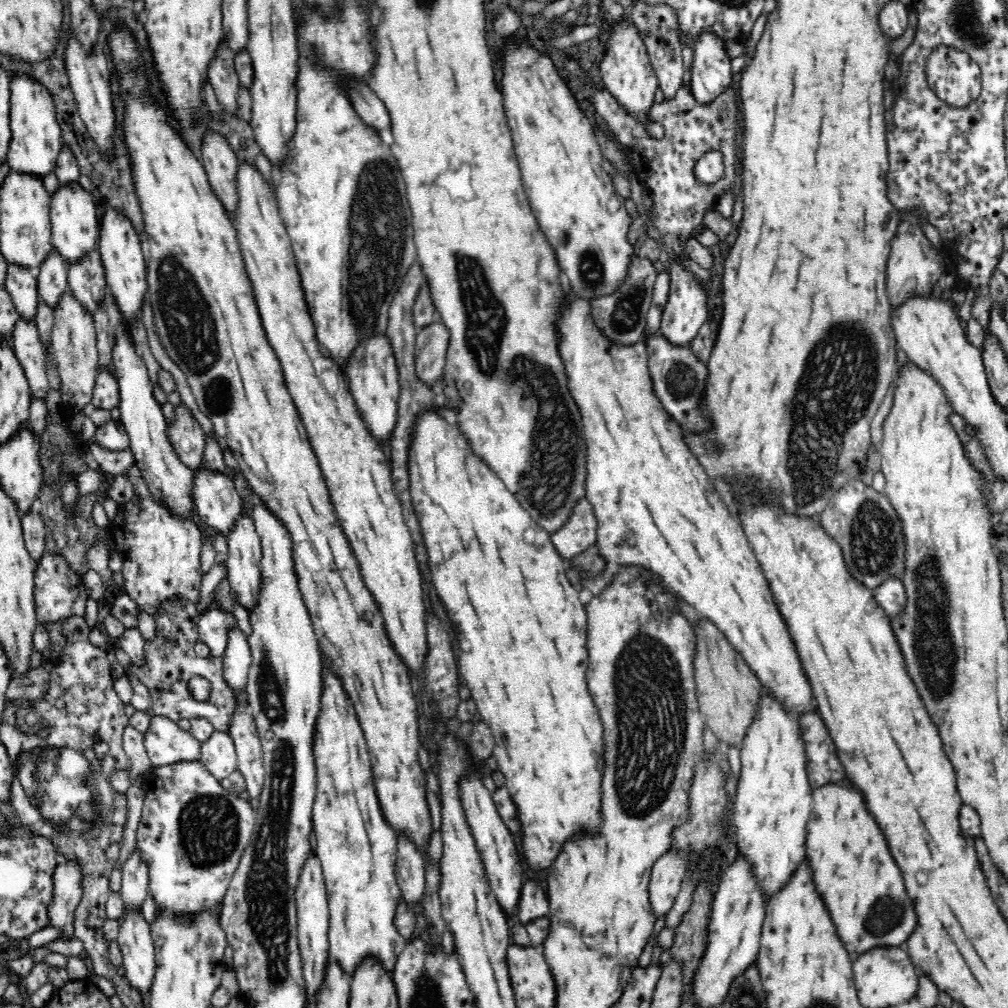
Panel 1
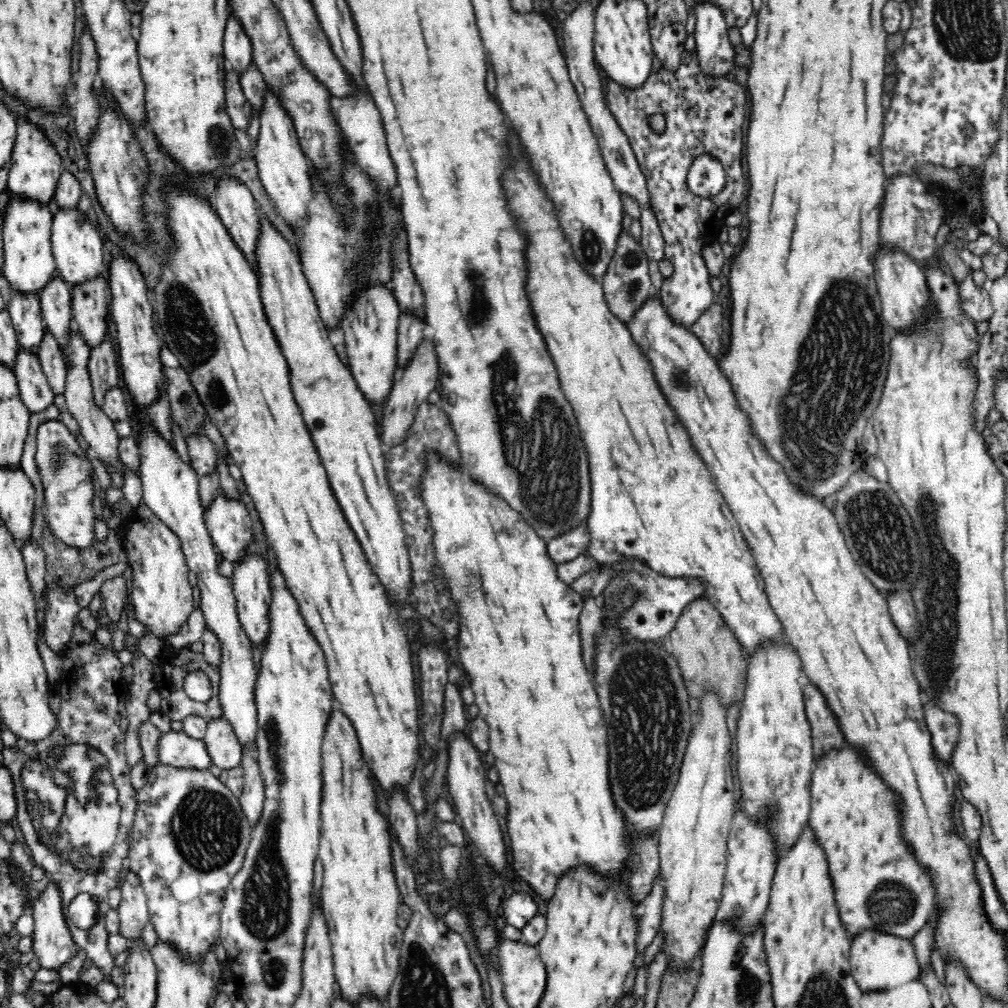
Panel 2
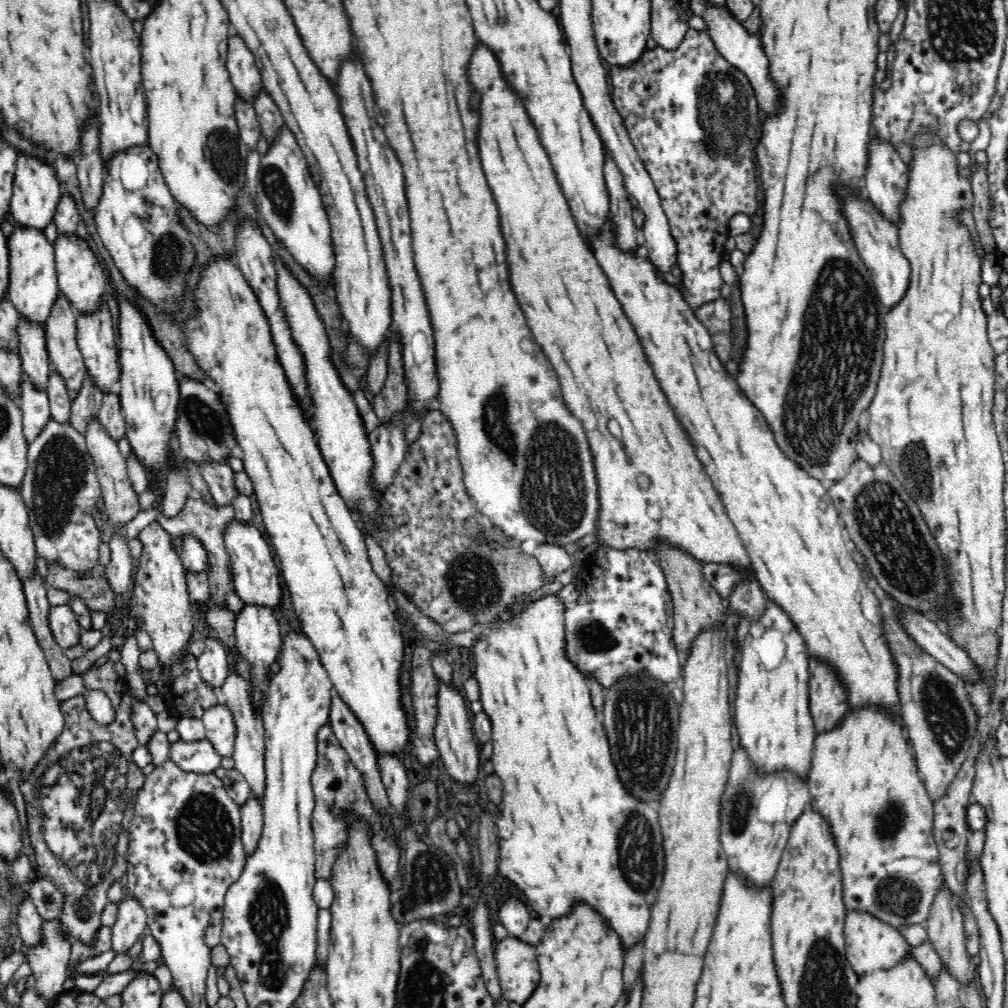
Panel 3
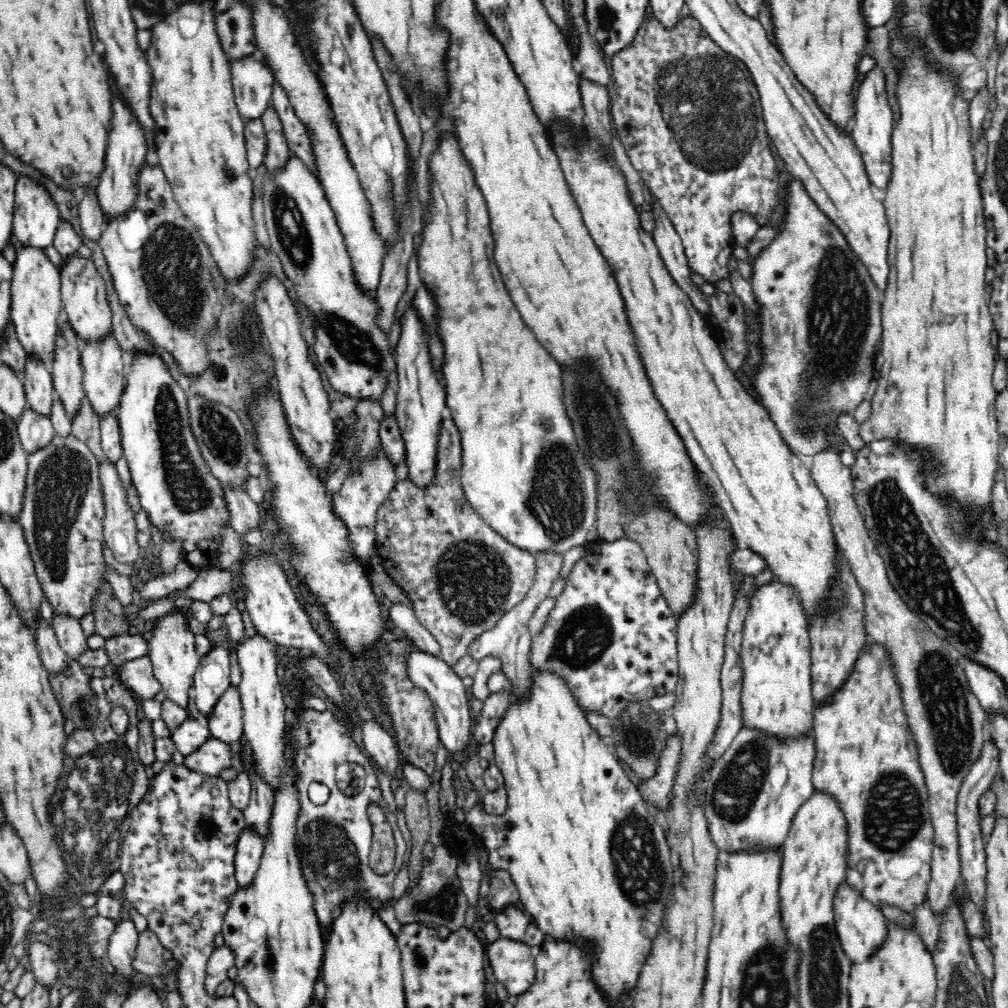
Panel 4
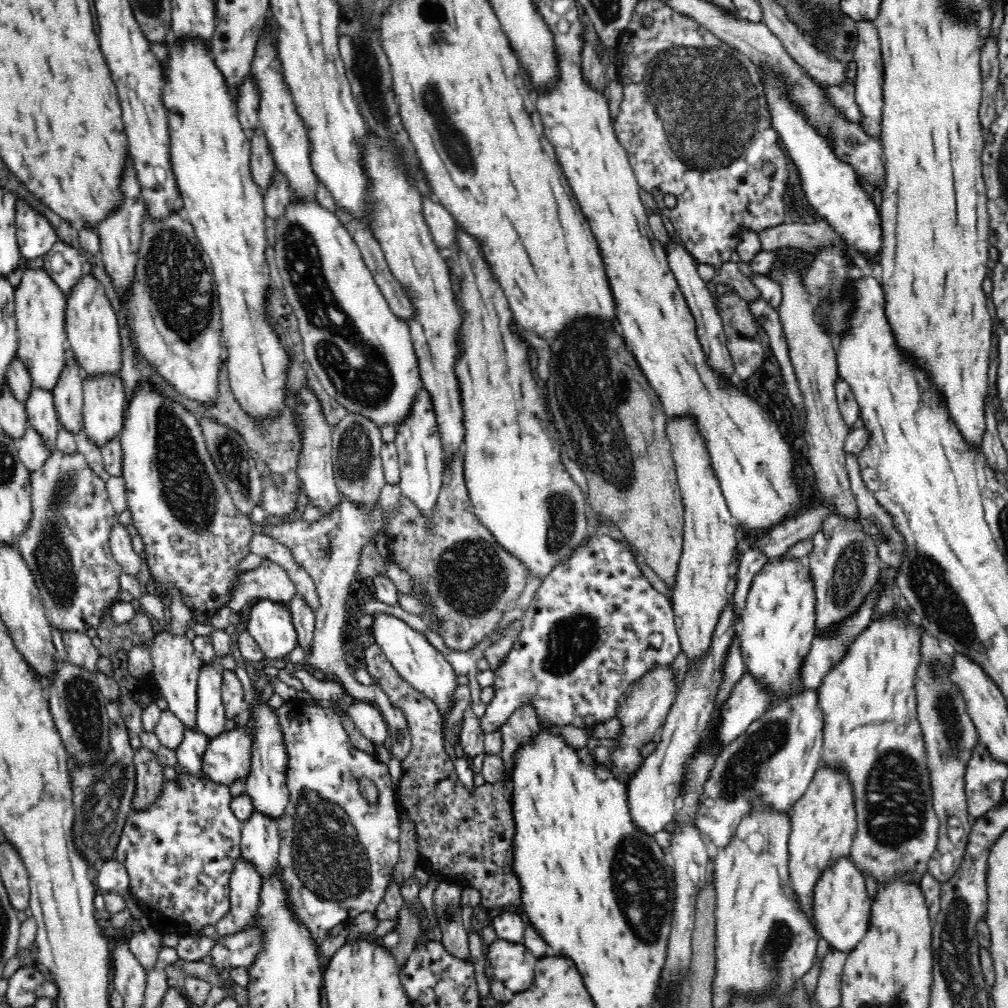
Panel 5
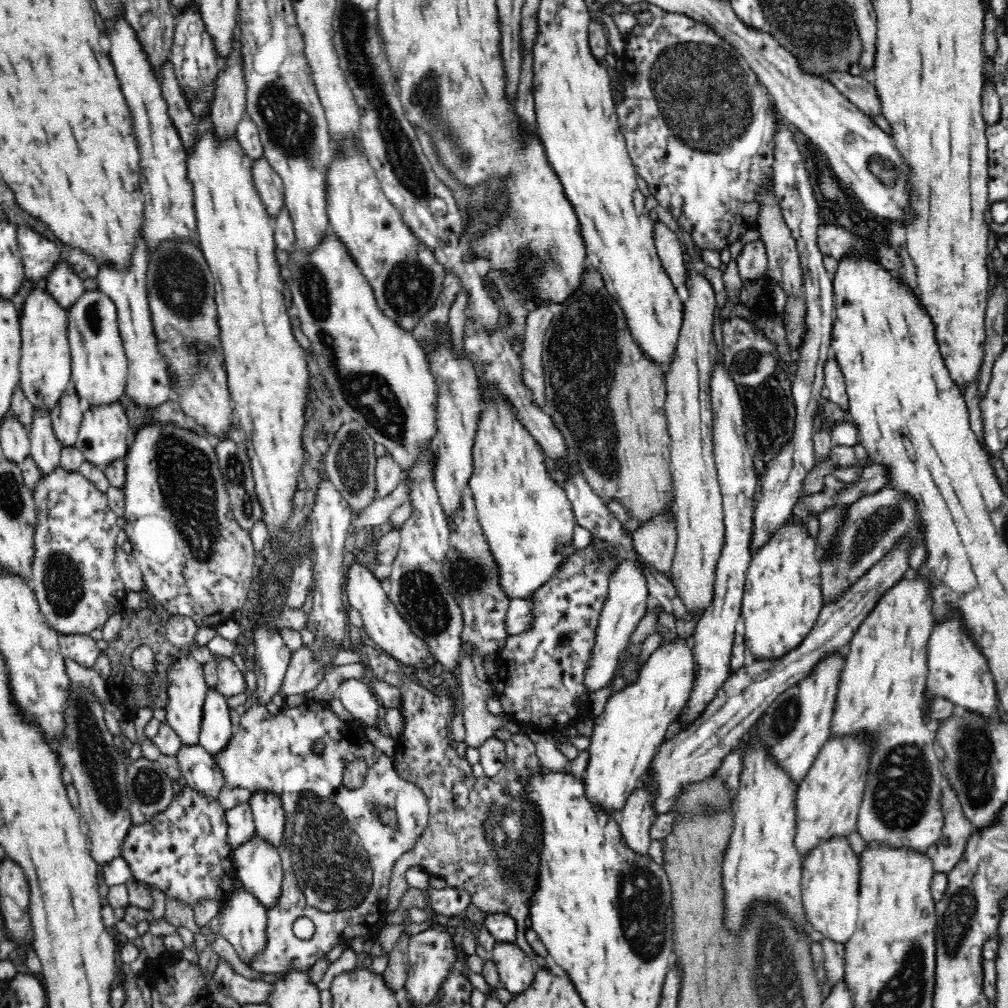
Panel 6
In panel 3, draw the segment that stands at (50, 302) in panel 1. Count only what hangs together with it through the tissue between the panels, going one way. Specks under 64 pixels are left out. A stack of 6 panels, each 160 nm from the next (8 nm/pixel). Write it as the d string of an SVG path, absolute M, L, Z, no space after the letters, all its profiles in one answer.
M59 291L57 303L54 304L53 311L50 312L50 318L46 320L46 326L44 328L51 368L64 381L70 400L74 400L78 396L87 376L83 356L77 345L78 316L79 312L67 302L65 296Z

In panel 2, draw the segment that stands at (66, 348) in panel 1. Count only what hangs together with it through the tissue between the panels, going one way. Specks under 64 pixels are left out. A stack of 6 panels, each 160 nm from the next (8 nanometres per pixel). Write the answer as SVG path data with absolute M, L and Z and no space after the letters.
M74 328L72 338L70 338L69 353L70 353L70 368L66 376L66 390L64 392L65 402L68 406L68 411L80 425L81 441L89 454L92 454L103 466L106 467L111 474L112 480L124 484L127 478L126 466L122 462L119 454L119 443L121 438L114 429L114 423L108 418L107 414L101 411L96 401L93 399L91 382L87 373L86 363L91 349L86 346L85 340L82 340L81 334L77 333Z

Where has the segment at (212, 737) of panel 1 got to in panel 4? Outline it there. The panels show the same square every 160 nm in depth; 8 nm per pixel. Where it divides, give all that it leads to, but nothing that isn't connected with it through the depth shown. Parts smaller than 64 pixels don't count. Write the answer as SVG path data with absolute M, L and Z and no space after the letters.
M230 686L205 721L214 738L232 744L243 737L243 706L239 688Z

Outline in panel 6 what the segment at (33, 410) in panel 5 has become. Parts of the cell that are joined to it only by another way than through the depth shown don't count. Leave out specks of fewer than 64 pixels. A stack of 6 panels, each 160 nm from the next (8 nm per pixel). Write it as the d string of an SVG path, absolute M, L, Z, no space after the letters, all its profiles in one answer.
M35 412L35 420L32 430L29 432L31 441L30 457L38 467L41 475L53 474L61 462L62 445L54 437L52 420L49 413Z

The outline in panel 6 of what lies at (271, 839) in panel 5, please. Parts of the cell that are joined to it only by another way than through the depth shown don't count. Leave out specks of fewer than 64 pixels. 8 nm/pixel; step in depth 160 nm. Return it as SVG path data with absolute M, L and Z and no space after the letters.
M254 836L233 852L233 872L243 888L272 911L282 897L283 866L280 851Z

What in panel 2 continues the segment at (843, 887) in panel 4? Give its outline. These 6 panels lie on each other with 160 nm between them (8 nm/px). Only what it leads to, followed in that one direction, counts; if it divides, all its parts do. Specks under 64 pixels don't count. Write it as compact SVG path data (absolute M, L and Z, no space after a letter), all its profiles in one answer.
M866 928L851 937L849 964L862 992L900 985L919 976L921 965L911 939Z

